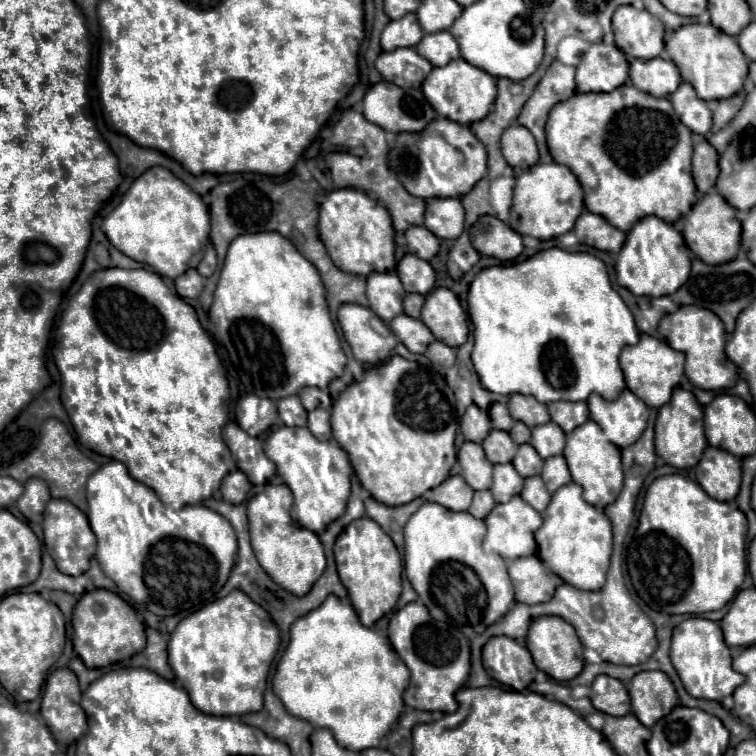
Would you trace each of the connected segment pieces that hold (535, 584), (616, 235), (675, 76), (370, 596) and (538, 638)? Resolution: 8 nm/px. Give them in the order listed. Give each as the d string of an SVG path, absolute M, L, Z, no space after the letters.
M537 556L513 560L509 564L509 578L515 588L515 600L523 604L549 602L557 588L557 580L545 570Z
M583 212L577 218L577 224L573 228L575 236L597 250L605 250L611 254L617 254L621 250L621 244L625 242L625 232L611 226L603 216L593 212Z
M663 58L631 62L629 76L637 90L647 92L651 96L669 96L681 84L677 66L671 60Z
M363 516L359 520L353 520L337 538L335 542L335 560L337 570L343 586L349 592L351 604L361 616L361 622L365 626L375 624L379 618L389 614L393 606L397 604L397 598L401 594L401 572L403 562L401 556L393 544L393 540L381 530L381 526Z
M541 616L533 620L527 636L527 648L535 660L535 666L555 680L573 680L585 666L583 646L575 634L575 628L557 616Z

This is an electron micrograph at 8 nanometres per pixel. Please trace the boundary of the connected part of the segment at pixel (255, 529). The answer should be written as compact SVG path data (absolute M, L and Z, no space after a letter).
M267 484L261 494L253 496L247 502L249 534L253 552L265 572L273 578L273 582L295 596L305 596L325 570L325 554L317 534L309 532L307 528L301 528L289 516L291 506L293 494L289 492L289 488L285 488L285 484Z

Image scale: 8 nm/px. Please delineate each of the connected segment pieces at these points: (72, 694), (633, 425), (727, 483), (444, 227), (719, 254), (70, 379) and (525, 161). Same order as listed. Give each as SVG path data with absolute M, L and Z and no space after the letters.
M57 668L45 682L41 716L61 746L69 746L87 732L87 720L79 700L77 676L69 668Z
M627 388L621 392L617 400L603 400L593 394L587 400L591 420L595 420L605 438L619 448L627 448L643 434L649 418L649 410L641 398L637 398Z
M709 446L701 464L695 466L695 476L711 498L729 502L737 496L741 486L741 462L731 452Z
M459 198L453 200L429 200L425 212L425 228L437 238L455 240L463 232L463 204Z
M709 192L685 216L683 238L689 250L697 258L705 260L705 264L723 264L725 260L733 260L737 256L739 240L741 240L741 222L735 216L735 208L727 204L723 196L719 196L717 192Z
M107 268L107 270L95 272L83 284L83 288L71 297L67 308L63 310L59 326L55 330L55 348L52 350L55 364L61 375L60 399L73 422L73 428L75 428L78 441L82 446L123 462L129 468L129 474L135 480L143 482L145 486L153 488L165 506L171 506L171 508L193 506L193 504L201 504L203 500L213 496L213 492L221 484L221 478L235 464L229 448L225 446L225 442L221 438L222 428L228 421L228 405L225 400L230 398L229 384L227 384L225 370L217 348L215 348L211 336L199 324L195 310L187 302L183 302L173 290L169 290L159 274L145 270L145 268L139 268L139 270Z
M519 124L509 126L501 138L501 150L509 166L513 168L529 168L537 164L539 152L533 134Z

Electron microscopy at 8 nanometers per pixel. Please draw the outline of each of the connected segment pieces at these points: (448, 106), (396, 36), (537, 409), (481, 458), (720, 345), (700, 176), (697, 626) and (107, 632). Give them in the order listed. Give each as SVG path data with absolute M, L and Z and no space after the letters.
M457 58L451 60L447 66L433 68L423 82L423 92L441 118L469 126L477 120L483 120L489 114L497 96L497 80L485 70L465 62L463 58Z
M407 14L399 20L391 20L383 34L381 34L381 46L385 52L391 52L393 48L401 46L417 46L423 36L423 30L417 22L415 14Z
M513 394L507 402L509 412L513 416L513 420L521 420L523 424L527 424L529 428L537 426L537 424L547 424L549 422L549 412L547 406L541 404L539 400L535 400L533 396L525 396L525 394Z
M465 442L459 448L457 458L461 464L461 476L473 490L487 490L491 486L493 464L489 464L489 460L479 444Z
M693 304L681 306L673 314L665 314L661 318L659 332L671 348L685 354L685 374L693 386L703 390L727 390L737 384L737 366L725 356L725 326L715 312Z
M701 140L695 144L693 180L695 180L695 186L701 194L709 192L715 186L715 180L719 174L717 162L719 162L719 154L715 152L715 148L707 140Z
M687 618L673 630L671 662L685 690L693 698L721 700L725 696L731 696L733 690L741 686L741 680L745 680L745 676L741 676L731 668L731 650L723 640L719 624L707 618Z
M93 590L81 596L81 600L73 608L73 648L81 656L87 668L103 668L115 664L119 660L127 660L139 654L145 648L145 626L139 614L115 592L109 590Z

